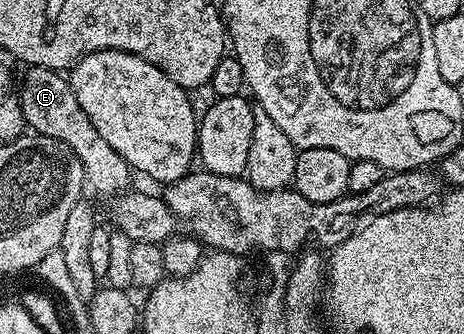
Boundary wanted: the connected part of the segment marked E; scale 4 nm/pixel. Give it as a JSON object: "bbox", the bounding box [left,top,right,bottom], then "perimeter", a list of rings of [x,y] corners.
{"bbox":[17,65,133,199],"perimeter":[[[32,65],[26,72],[17,96],[23,118],[27,120],[27,129],[32,134],[57,139],[68,145],[83,164],[86,184],[90,188],[92,185],[101,196],[111,199],[124,192],[130,186],[127,184],[133,178],[133,170],[125,158],[117,155],[117,151],[113,151],[113,147],[109,147],[109,143],[97,135],[97,127],[89,123],[89,115],[81,111],[81,103],[77,103],[77,97],[73,95],[70,80],[60,70],[40,65]]]}

